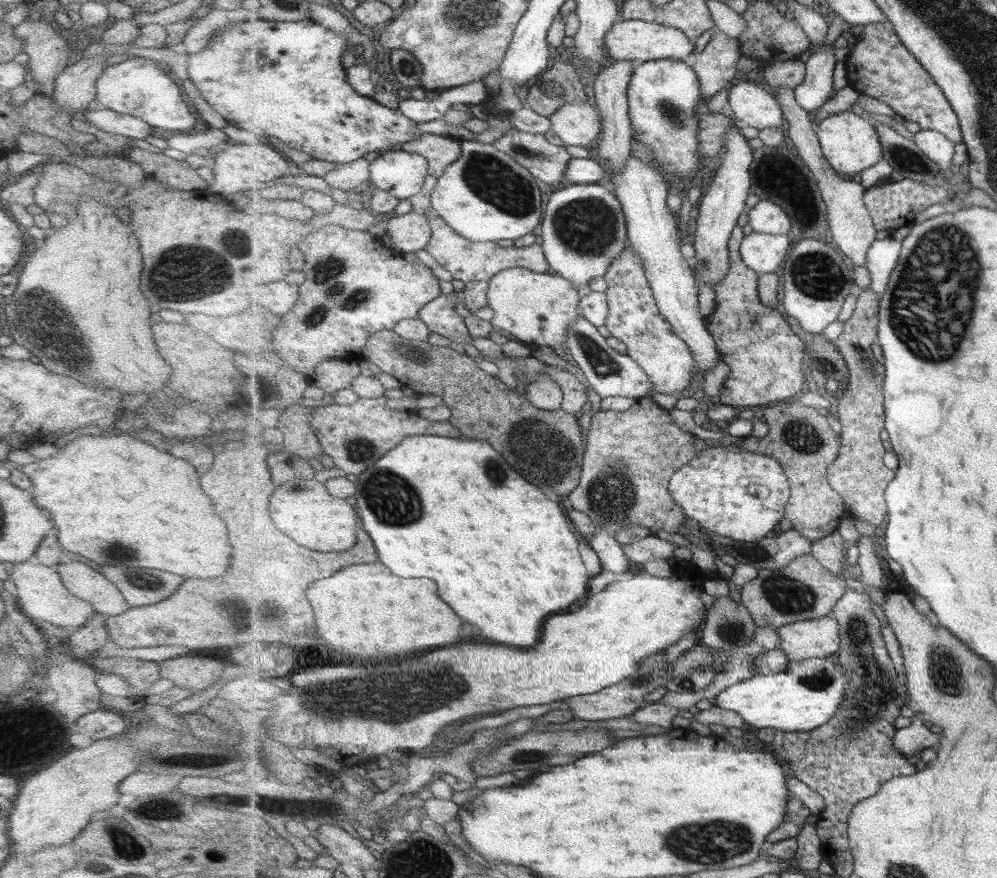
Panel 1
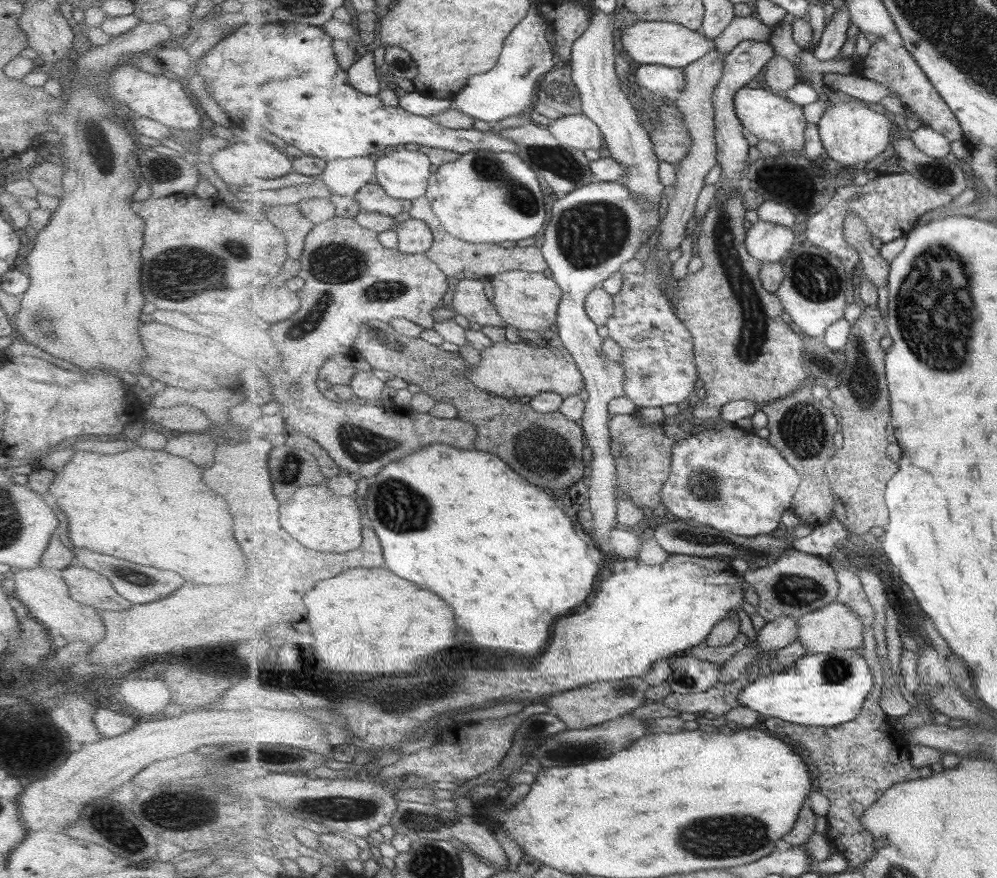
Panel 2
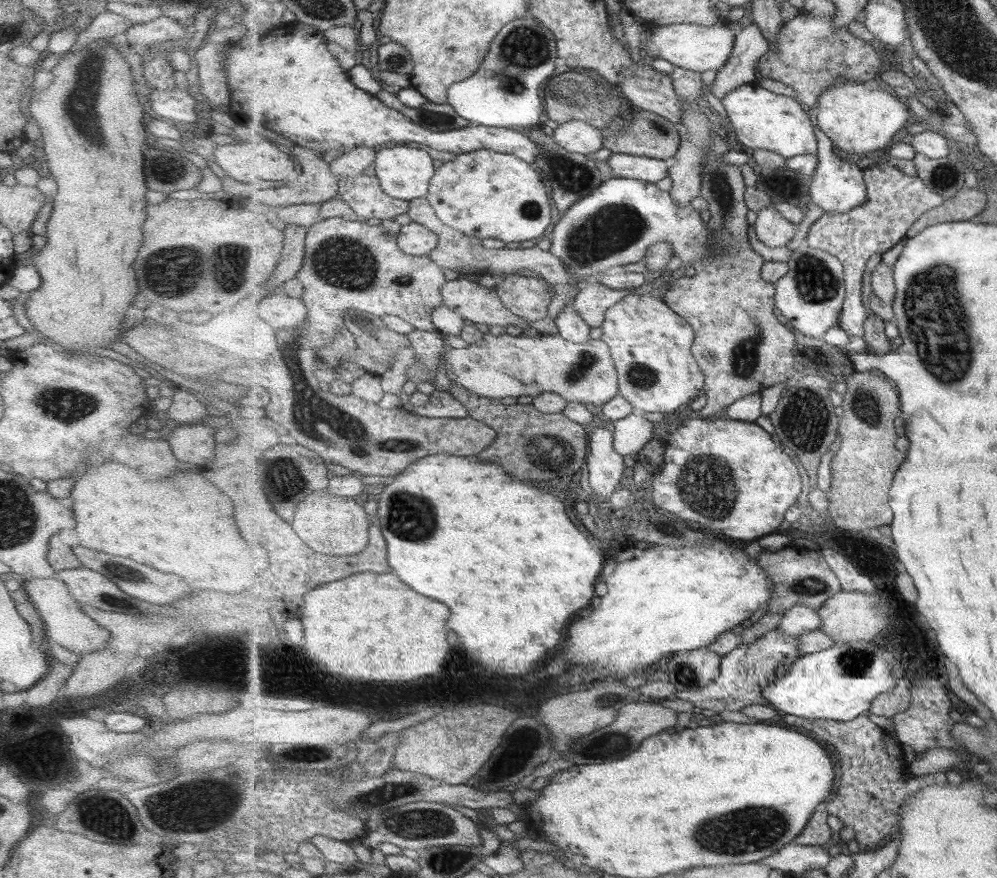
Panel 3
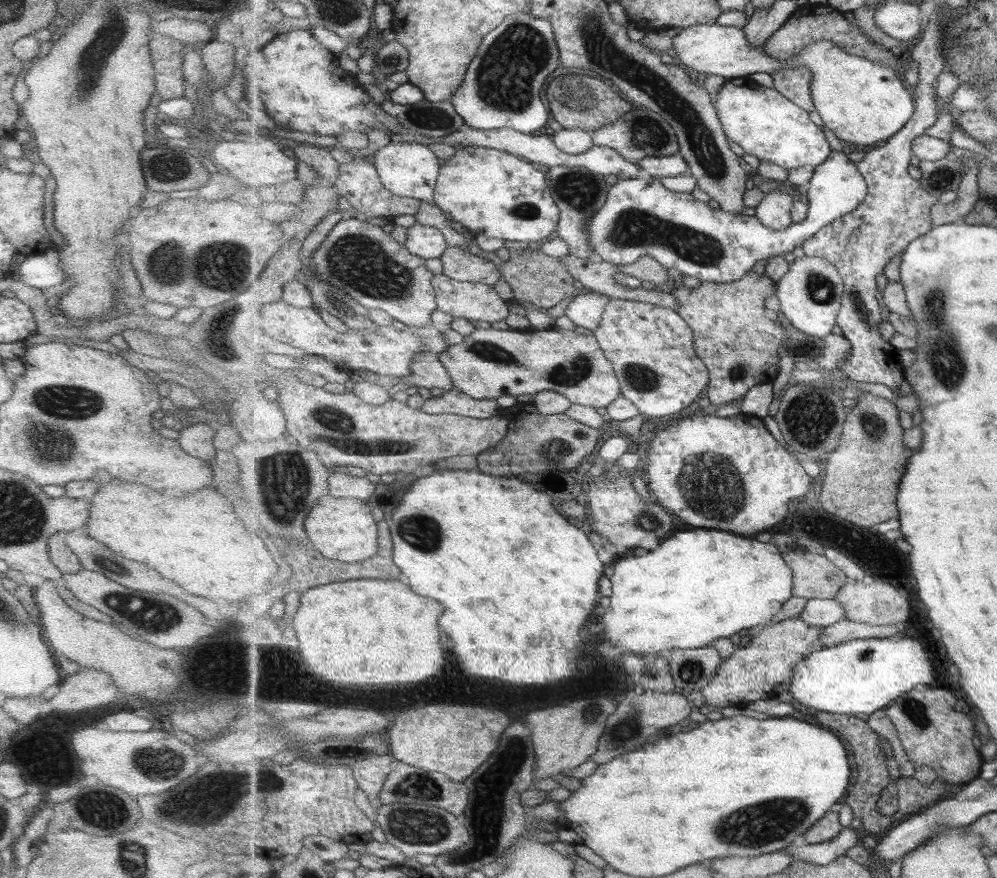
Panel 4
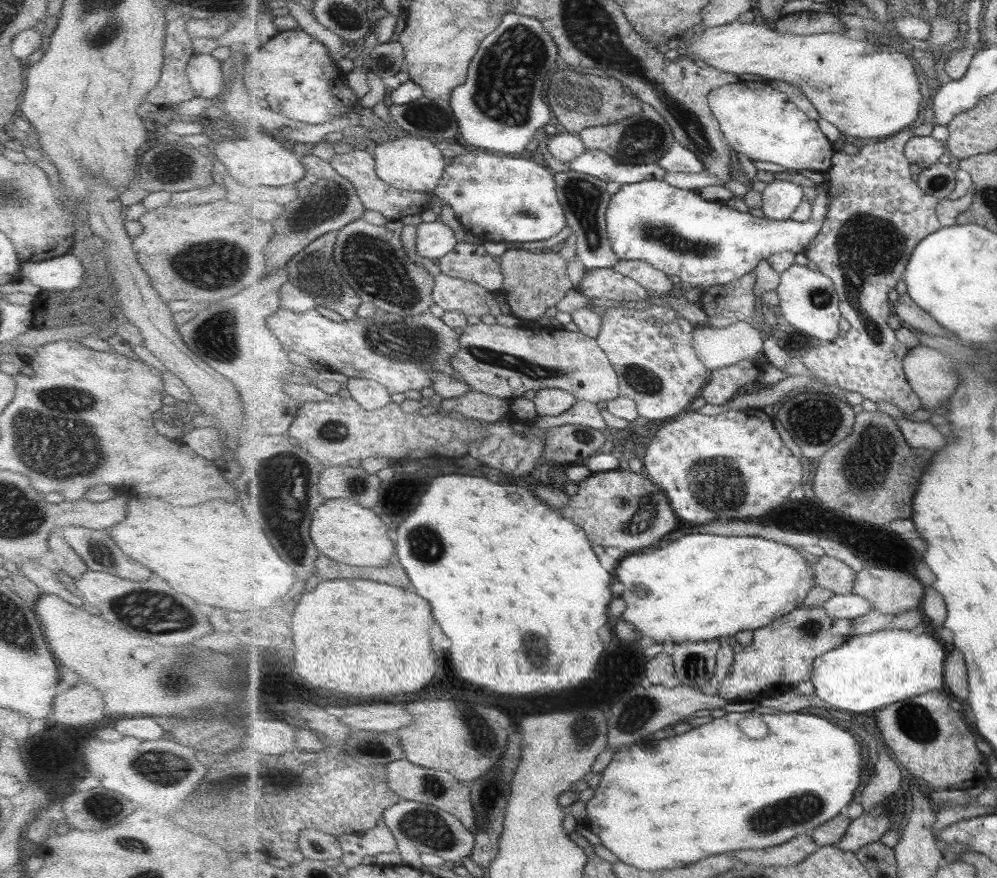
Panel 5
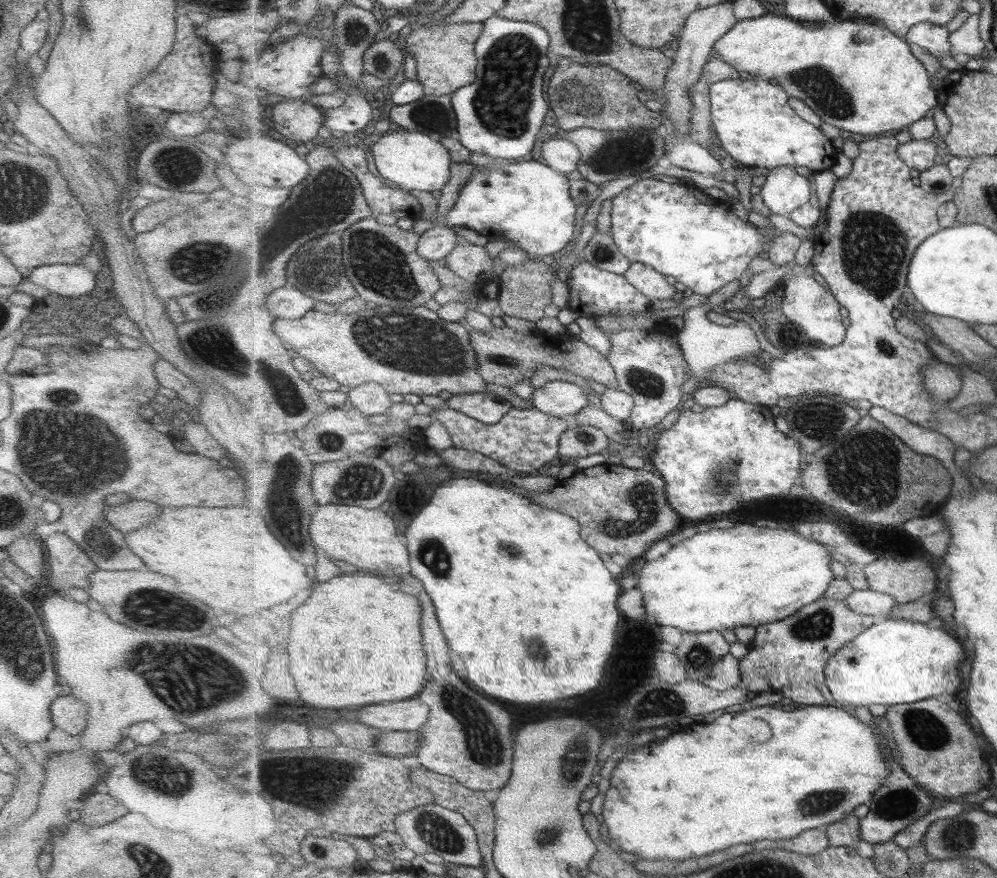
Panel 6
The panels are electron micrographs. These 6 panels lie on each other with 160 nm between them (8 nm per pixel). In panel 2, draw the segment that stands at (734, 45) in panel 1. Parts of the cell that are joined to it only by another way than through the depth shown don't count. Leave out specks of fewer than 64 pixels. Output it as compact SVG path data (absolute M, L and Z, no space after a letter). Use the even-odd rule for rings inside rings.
M717 49L709 52L707 56L703 56L701 60L697 60L694 64L687 66L684 69L685 77L687 77L686 87L673 99L673 104L679 107L684 114L689 134L693 138L693 147L691 147L688 157L675 166L677 179L672 185L674 188L672 199L666 202L666 209L661 224L659 224L659 236L656 240L659 242L661 250L665 250L665 252L675 250L683 244L683 240L688 235L689 228L691 228L691 216L695 212L697 198L700 198L699 194L703 190L705 176L711 172L713 166L718 164L714 90L723 78L725 58L726 55L721 54Z

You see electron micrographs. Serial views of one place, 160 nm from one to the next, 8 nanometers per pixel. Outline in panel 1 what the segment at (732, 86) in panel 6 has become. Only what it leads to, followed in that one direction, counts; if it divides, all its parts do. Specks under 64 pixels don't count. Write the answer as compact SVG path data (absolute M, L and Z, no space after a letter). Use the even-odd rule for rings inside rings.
M743 80L733 86L727 94L728 107L740 125L754 127L759 132L765 128L787 127L787 120L780 101L767 93L767 89Z

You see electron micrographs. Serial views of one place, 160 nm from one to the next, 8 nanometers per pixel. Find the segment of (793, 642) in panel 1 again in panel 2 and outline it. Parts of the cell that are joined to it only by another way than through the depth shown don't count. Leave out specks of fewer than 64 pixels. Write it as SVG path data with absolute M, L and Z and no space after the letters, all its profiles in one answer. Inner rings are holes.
M833 603L819 611L798 618L798 640L810 654L831 654L836 650L861 649L864 645L864 626L860 616L841 603Z

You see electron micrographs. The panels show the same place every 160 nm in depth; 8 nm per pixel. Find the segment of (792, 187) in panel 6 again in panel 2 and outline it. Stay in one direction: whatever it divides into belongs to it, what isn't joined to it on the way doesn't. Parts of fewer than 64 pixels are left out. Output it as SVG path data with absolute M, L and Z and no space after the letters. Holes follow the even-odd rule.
M758 220L748 229L749 252L762 264L780 262L795 244L795 232L786 226Z

